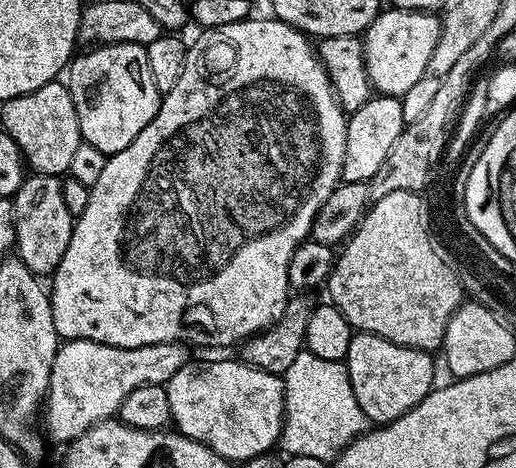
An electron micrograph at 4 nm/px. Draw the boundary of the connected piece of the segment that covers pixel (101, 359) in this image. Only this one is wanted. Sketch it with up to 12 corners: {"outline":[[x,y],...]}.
{"outline":[[62,341],[43,403],[48,441],[110,421],[143,384],[189,365],[183,342]]}

